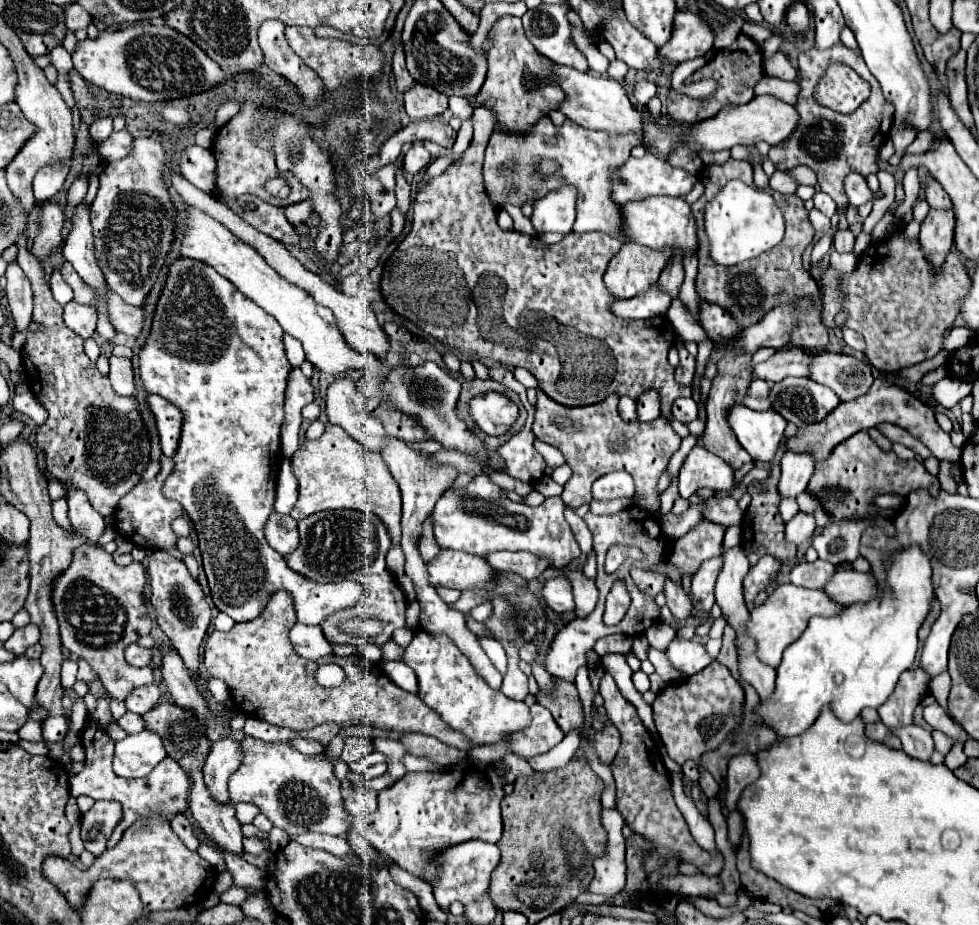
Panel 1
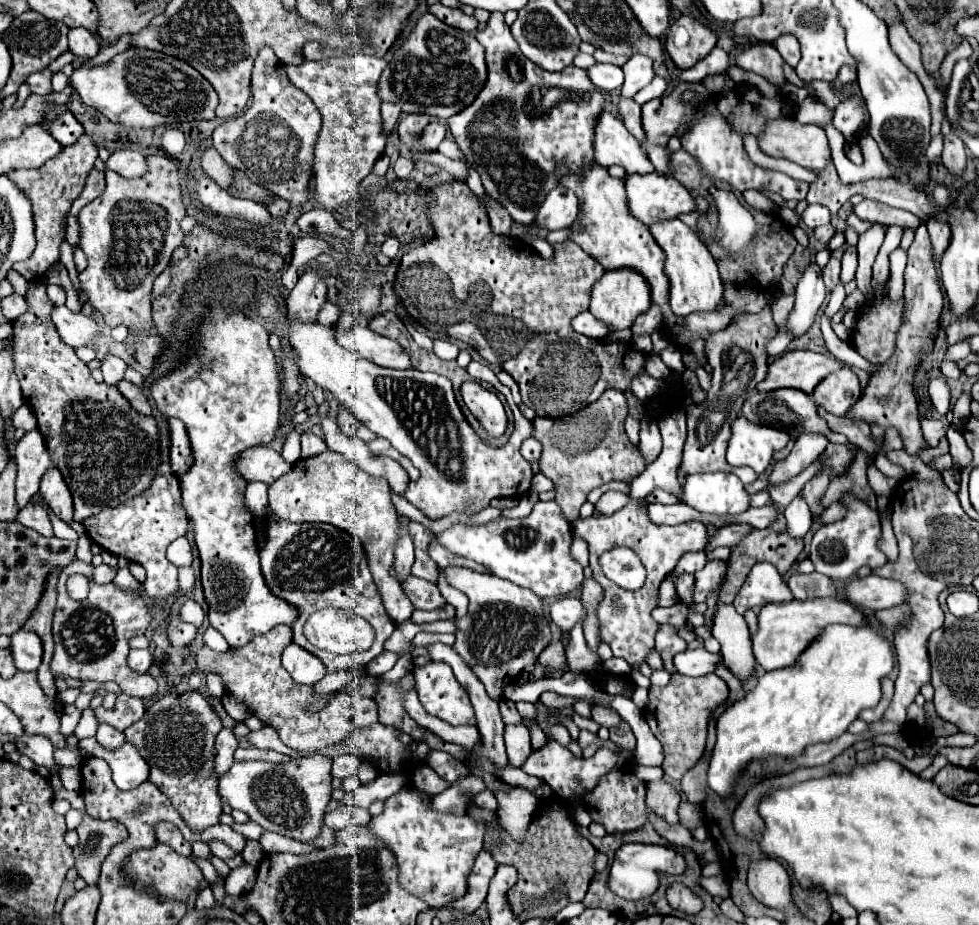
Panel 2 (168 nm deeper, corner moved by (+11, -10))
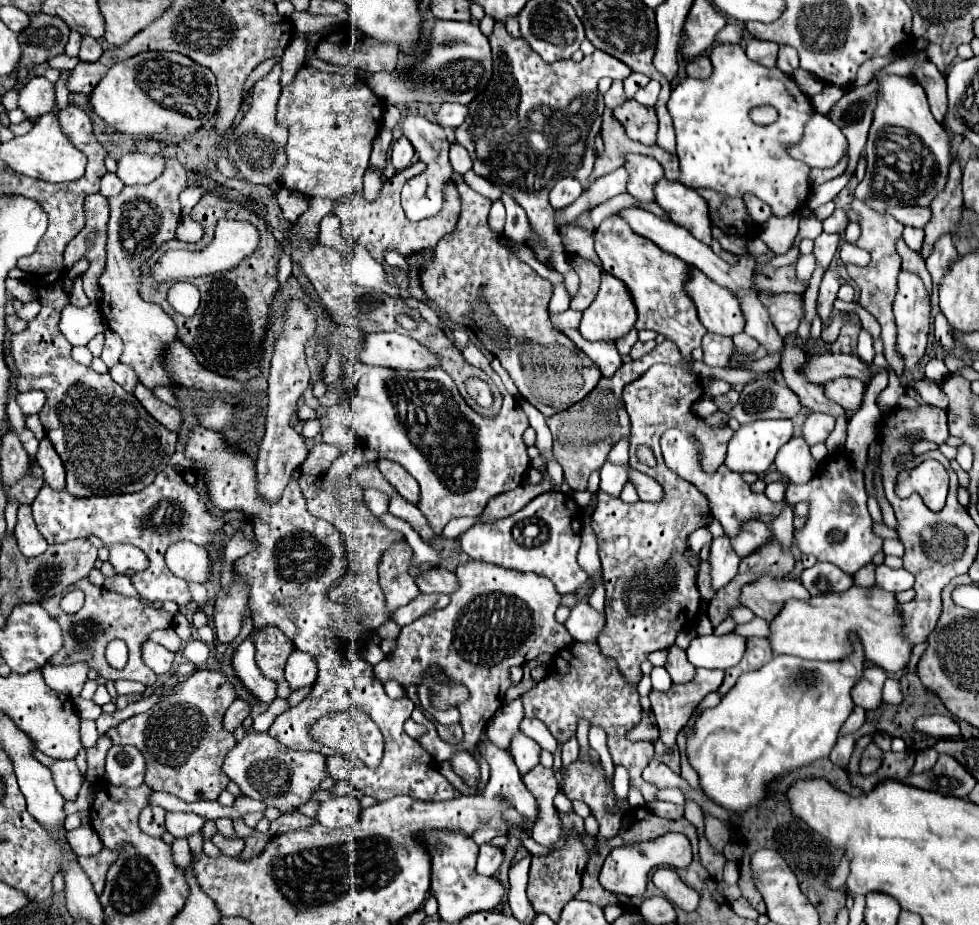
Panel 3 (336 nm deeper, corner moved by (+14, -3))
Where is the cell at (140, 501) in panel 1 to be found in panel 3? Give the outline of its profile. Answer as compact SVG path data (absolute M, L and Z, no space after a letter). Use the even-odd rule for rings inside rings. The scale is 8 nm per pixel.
M168 465L144 491L130 495L74 497L66 487L52 489L50 485L44 485L32 505L32 517L48 543L66 543L78 537L86 539L94 535L106 547L128 543L142 549L150 559L150 567L131 577L138 594L152 603L174 601L180 607L192 603L192 595L188 583L174 577L166 567L164 553L168 545L178 539L192 539L200 547L210 547L226 523L226 517L212 515L202 501L198 491L198 475L190 469L180 469L174 465Z

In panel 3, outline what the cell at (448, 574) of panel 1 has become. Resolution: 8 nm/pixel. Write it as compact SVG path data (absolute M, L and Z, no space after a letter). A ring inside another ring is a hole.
M472 559L460 563L456 575L460 579L460 589L452 595L448 607L406 625L396 639L396 649L374 665L376 679L382 683L398 681L404 689L422 685L428 669L434 665L446 677L440 683L458 683L468 689L470 697L458 705L464 729L464 739L458 745L442 741L434 729L434 721L428 719L424 711L418 707L412 711L412 719L428 729L418 741L438 763L448 761L456 751L470 751L476 747L488 721L502 707L506 689L512 685L508 675L512 665L524 665L540 653L554 655L574 641L566 627L554 617L562 595L550 579L534 573L510 571L492 563L474 563Z

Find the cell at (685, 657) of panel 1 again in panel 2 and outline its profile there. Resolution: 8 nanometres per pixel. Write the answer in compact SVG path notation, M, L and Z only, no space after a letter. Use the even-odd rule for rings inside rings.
M687 648L685 652L673 658L673 664L675 664L675 670L683 676L705 676L715 670L719 660L721 656L711 654L705 648L695 648L695 650Z

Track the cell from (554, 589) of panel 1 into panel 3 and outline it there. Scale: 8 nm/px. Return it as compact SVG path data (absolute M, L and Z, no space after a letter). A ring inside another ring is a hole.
M580 601L572 607L572 613L564 625L576 641L596 643L606 625L606 617L604 613L592 609L586 601Z

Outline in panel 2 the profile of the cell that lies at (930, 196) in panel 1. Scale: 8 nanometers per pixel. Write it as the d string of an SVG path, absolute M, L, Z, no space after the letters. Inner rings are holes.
M929 216L925 220L925 226L931 234L931 242L933 242L933 250L935 250L935 258L939 260L939 254L943 254L943 248L947 248L947 242L951 238L951 230L947 226L947 222L941 222L937 216Z

